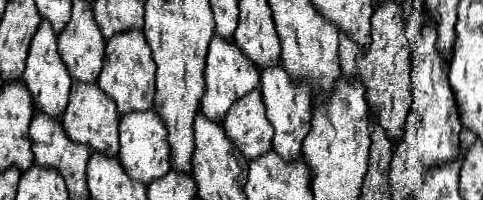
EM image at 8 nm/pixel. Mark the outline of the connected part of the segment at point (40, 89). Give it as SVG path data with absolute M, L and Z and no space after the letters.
M42 22L38 26L38 32L32 38L22 80L26 82L36 108L40 106L40 110L44 110L46 114L56 116L56 118L62 116L62 110L66 110L66 106L68 106L72 78L70 78L70 72L66 70L66 66L62 64L62 58L58 54L58 34L54 34L54 28L50 26L50 22Z

